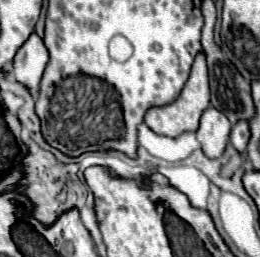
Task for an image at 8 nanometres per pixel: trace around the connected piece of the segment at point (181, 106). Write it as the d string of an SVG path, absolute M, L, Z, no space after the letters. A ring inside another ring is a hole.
M199 54L191 68L191 76L185 82L179 98L173 104L151 108L145 114L145 124L159 136L177 138L183 132L195 132L199 128L201 112L209 106L209 78L205 56Z

